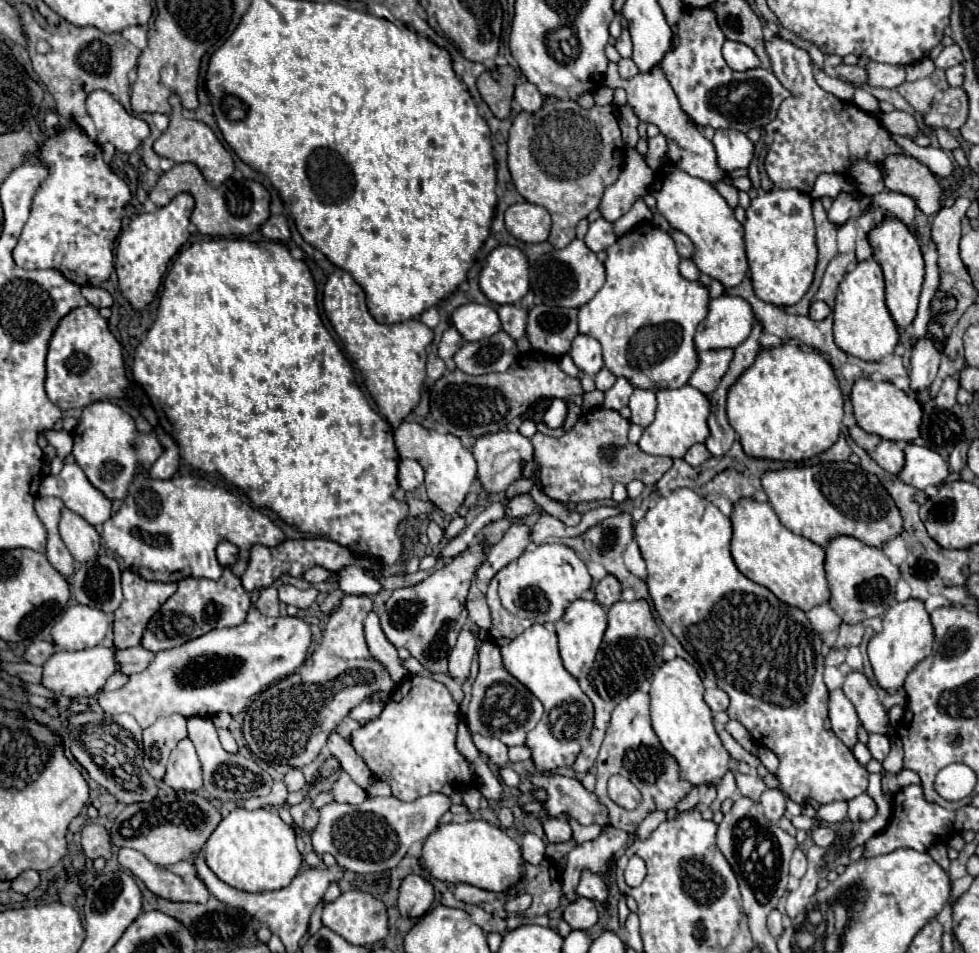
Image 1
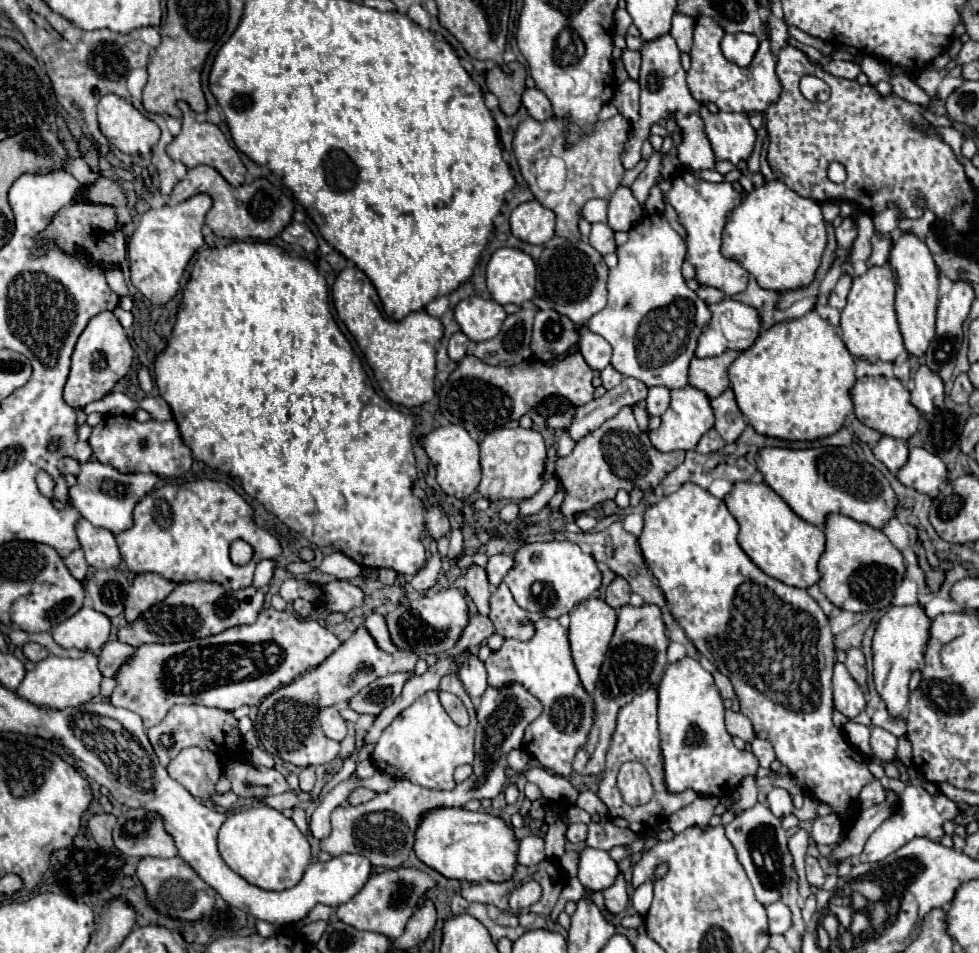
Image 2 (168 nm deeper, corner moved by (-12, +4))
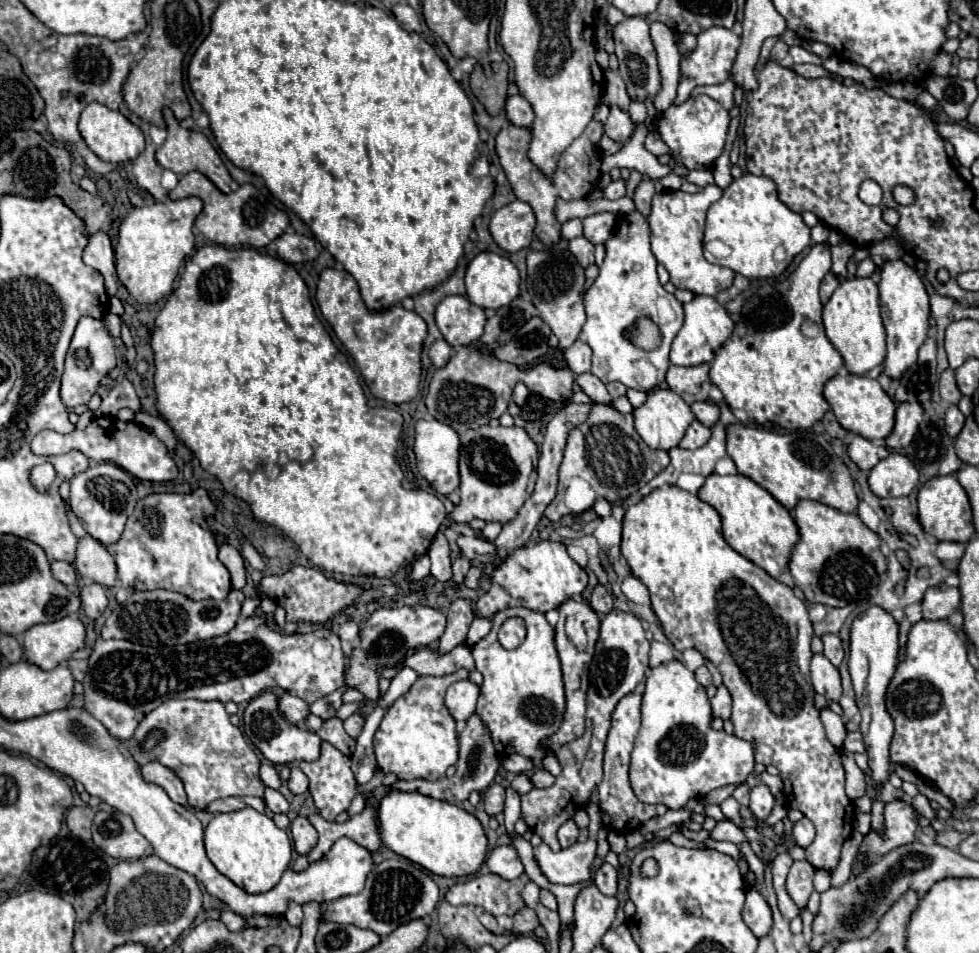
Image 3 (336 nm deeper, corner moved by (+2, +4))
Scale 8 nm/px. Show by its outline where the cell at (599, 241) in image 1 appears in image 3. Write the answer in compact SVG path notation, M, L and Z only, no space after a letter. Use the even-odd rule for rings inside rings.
M585 236L573 238L573 240L569 242L569 250L577 256L577 260L579 260L579 264L581 264L583 268L587 268L589 264L593 264L593 260L595 260L595 256L593 256L595 246L593 246Z

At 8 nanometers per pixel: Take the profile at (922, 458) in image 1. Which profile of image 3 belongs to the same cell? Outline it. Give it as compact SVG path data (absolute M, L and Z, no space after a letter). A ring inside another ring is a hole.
M891 452L869 472L871 490L881 496L909 496L919 484L919 472L915 464L899 452Z

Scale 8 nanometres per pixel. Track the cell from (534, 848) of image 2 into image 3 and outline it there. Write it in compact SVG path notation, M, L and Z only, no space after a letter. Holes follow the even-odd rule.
M511 844L495 846L487 858L487 866L493 874L499 874L505 880L513 880L523 874L523 864Z

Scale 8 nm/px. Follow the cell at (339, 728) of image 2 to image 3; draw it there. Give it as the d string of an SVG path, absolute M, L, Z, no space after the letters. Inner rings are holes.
M281 694L279 708L281 708L281 712L285 714L285 718L287 718L289 722L293 722L295 726L301 726L301 728L307 730L305 720L307 720L307 716L309 716L311 712L309 712L309 704L307 704L305 700L301 700L299 696Z

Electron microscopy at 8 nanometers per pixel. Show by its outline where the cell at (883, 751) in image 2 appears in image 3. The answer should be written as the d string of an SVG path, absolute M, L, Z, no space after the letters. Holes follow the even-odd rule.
M849 732L847 738L845 738L843 748L845 748L847 752L865 752L865 742L863 742L861 732Z

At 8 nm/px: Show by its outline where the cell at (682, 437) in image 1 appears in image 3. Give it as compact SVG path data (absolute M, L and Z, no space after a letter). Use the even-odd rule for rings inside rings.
M653 390L647 396L647 402L641 408L633 410L635 416L635 430L637 434L645 440L645 444L653 450L671 450L675 448L681 438L685 436L685 430L689 428L689 424L695 420L691 406L673 390Z

